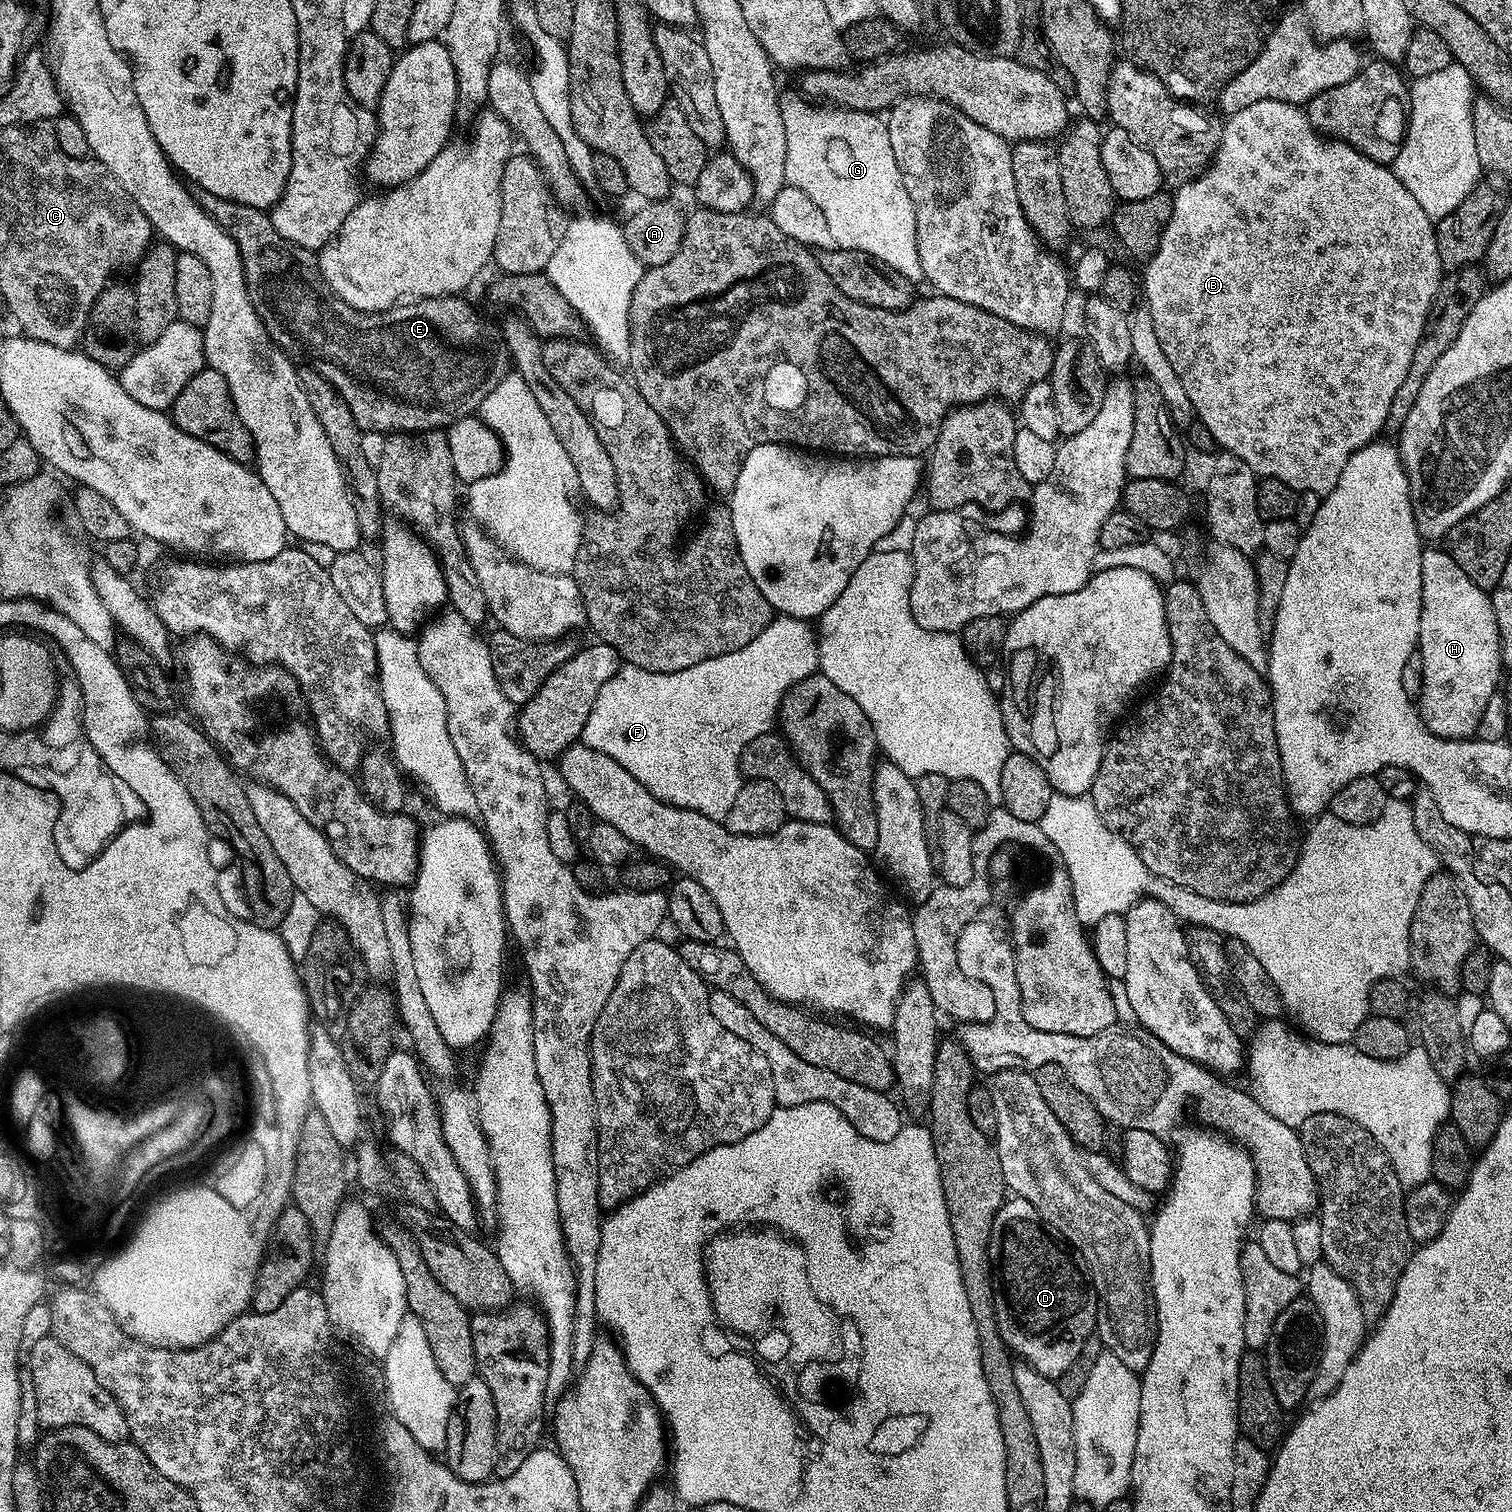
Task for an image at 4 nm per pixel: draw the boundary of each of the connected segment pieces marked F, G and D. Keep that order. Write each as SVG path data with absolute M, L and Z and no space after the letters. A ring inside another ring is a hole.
M780 614L770 621L766 630L759 632L746 646L733 652L722 652L719 656L711 656L710 659L698 662L689 668L680 668L676 672L651 672L631 666L621 667L620 671L614 674L614 678L610 678L610 682L606 682L602 686L602 690L598 690L598 698L594 698L594 710L590 710L590 718L586 718L582 742L586 746L614 758L614 762L618 762L618 766L622 766L634 778L638 778L638 782L642 782L642 786L646 786L646 790L650 790L650 794L654 794L662 802L686 810L694 810L698 814L706 814L706 818L723 822L726 814L730 814L730 806L734 806L734 798L738 798L738 790L742 783L740 770L742 750L746 750L746 746L750 746L750 742L754 742L754 738L773 731L780 715L780 704L784 701L785 696L791 692L795 684L800 684L809 676L817 675L819 666L820 649L813 625L807 620Z
M785 95L780 106L782 110L782 122L786 126L787 187L806 190L806 194L810 194L810 198L814 198L814 202L818 202L820 209L828 213L829 217L836 218L836 215L840 212L840 224L838 220L839 247L849 248L850 250L862 250L866 254L870 254L874 258L886 262L886 266L898 270L898 274L902 274L906 279L913 282L923 281L924 271L922 270L922 262L918 256L918 246L916 245L916 208L910 202L910 194L904 185L904 175L900 173L900 167L894 158L894 146L890 146L890 130L888 129L885 117L874 112L855 112L849 108L841 108L839 106L829 108L817 106L807 99L801 98L799 95L796 96Z
M1019 1198L1005 1199L998 1210L992 1227L990 1250L995 1254L994 1276L998 1281L998 1330L1008 1351L1043 1376L1056 1377L1071 1373L1072 1363L1079 1358L1088 1335L1093 1335L1096 1327L1098 1301L1087 1264L1080 1259L1077 1249L1045 1224L1034 1205Z

